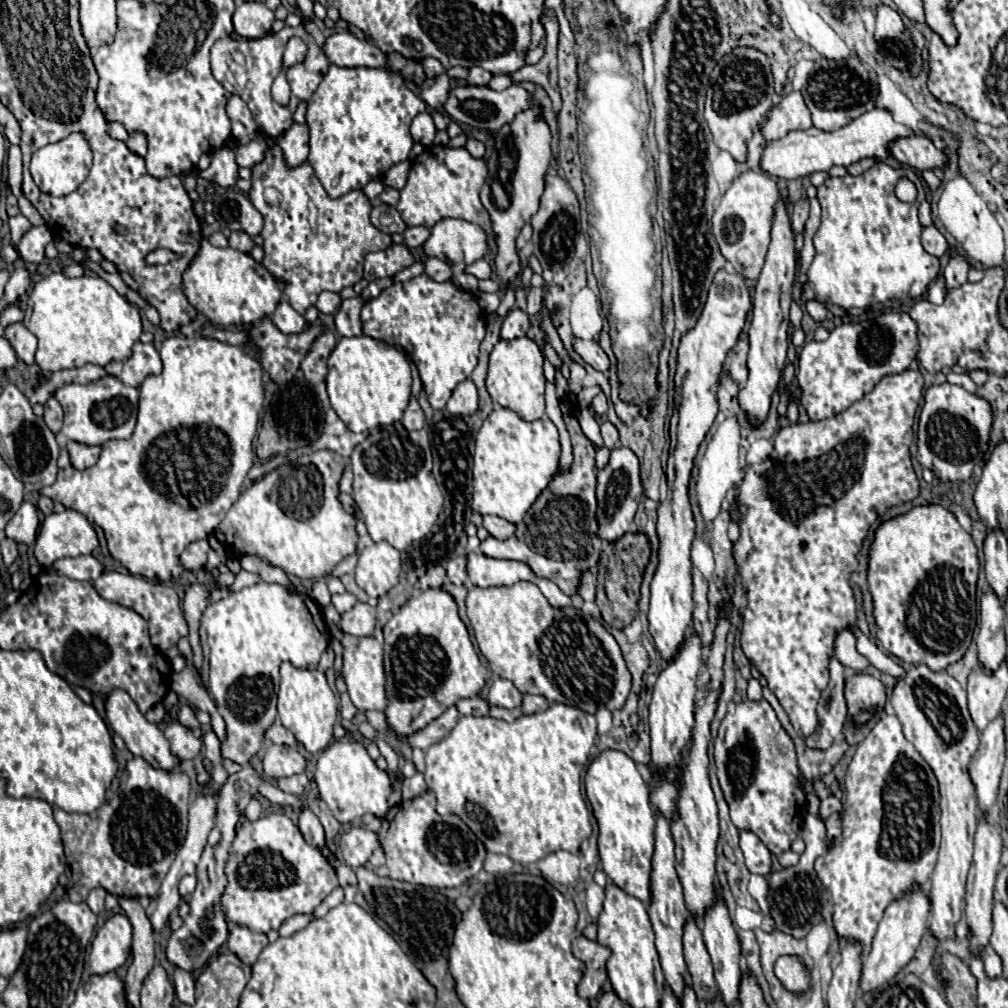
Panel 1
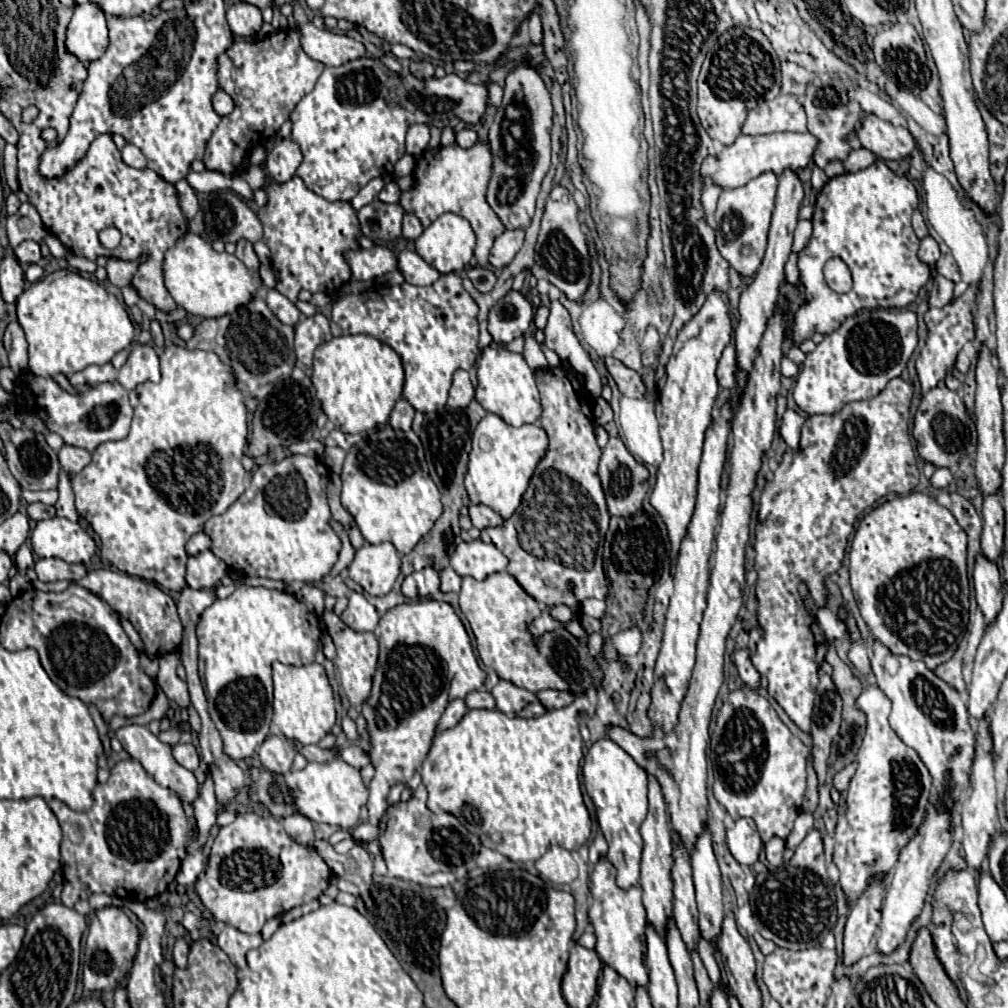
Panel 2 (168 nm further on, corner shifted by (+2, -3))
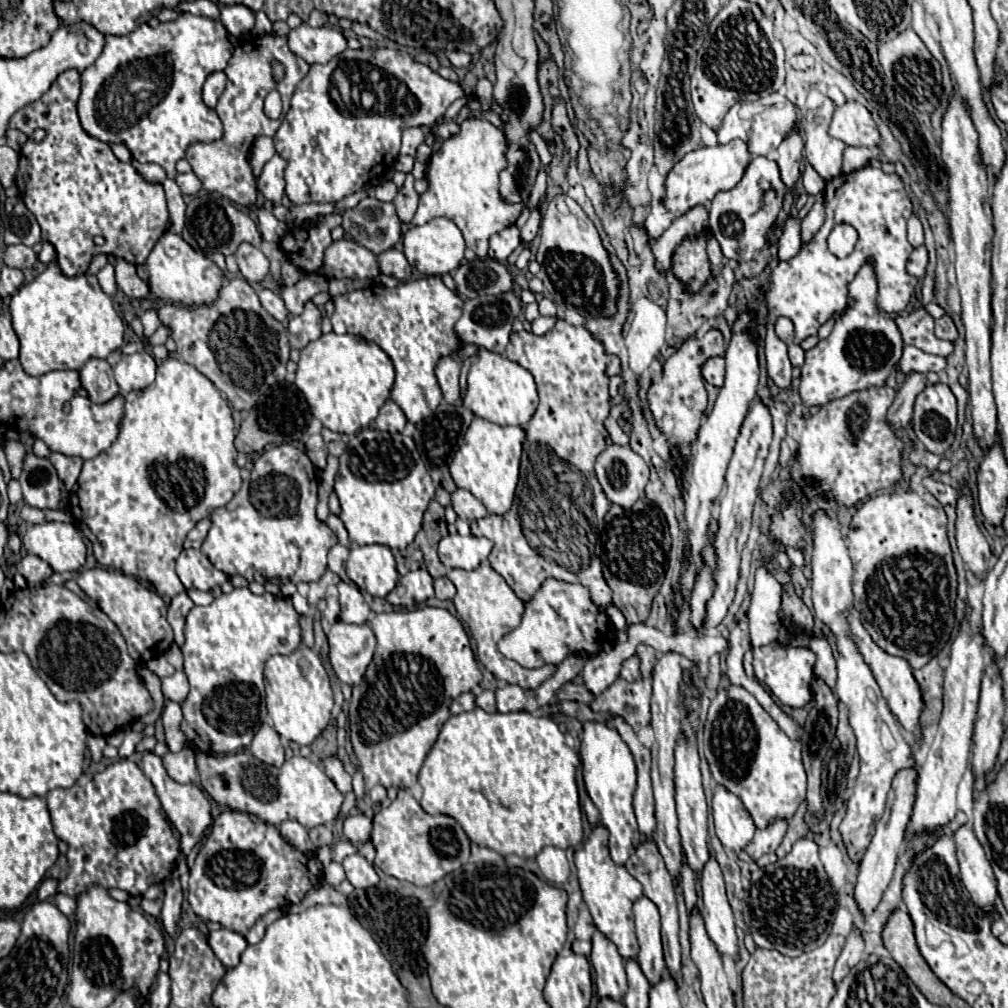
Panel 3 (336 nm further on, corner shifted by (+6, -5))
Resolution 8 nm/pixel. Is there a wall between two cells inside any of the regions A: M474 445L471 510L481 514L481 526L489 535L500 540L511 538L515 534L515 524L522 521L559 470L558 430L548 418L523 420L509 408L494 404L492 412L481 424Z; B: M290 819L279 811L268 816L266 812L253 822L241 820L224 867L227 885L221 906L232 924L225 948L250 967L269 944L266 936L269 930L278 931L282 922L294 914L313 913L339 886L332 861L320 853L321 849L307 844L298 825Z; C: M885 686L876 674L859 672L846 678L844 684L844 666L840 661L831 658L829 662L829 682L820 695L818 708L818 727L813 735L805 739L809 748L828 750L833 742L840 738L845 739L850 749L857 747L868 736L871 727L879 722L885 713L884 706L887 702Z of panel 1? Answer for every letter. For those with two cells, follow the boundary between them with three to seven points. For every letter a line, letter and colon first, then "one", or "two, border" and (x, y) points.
A: two, border (482, 516), (484, 514), (499, 515), (514, 525)
B: two, border (232, 924), (245, 925), (257, 932), (265, 933)
C: two, border (845, 684), (843, 696), (846, 704), (846, 718), (842, 725), (842, 737)

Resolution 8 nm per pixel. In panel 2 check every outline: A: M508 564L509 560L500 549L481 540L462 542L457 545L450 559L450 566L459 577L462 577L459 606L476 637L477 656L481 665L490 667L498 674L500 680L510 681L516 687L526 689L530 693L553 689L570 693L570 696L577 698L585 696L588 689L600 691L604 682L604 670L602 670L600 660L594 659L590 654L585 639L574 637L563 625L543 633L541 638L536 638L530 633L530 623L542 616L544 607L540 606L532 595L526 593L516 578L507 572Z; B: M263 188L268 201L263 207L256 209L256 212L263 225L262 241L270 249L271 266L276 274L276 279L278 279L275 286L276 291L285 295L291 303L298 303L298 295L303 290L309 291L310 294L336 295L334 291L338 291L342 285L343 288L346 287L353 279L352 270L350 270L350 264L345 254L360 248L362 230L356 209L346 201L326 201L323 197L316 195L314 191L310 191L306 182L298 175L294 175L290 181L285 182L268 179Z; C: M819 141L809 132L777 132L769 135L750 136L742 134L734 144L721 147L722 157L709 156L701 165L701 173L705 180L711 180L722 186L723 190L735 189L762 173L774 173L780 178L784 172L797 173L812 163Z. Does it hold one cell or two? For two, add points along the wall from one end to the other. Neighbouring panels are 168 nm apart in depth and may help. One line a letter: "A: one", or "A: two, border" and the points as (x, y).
A: two, border (506, 572), (495, 572), (484, 580), (476, 580), (471, 576), (464, 576), (462, 578)
B: one
C: one

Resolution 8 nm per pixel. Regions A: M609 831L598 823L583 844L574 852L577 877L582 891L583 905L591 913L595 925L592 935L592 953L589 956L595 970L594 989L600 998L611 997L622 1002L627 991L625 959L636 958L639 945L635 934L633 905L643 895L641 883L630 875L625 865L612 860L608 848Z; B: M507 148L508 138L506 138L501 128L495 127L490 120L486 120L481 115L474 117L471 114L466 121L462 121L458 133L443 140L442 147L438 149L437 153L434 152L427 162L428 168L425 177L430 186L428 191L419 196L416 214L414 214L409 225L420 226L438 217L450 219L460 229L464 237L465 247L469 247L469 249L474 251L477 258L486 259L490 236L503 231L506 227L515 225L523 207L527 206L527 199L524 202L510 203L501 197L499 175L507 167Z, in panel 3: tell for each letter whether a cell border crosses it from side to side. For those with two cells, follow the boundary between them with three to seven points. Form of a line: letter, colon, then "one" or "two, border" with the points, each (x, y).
A: two, border (596, 928), (613, 942), (617, 951), (624, 959)
B: one

